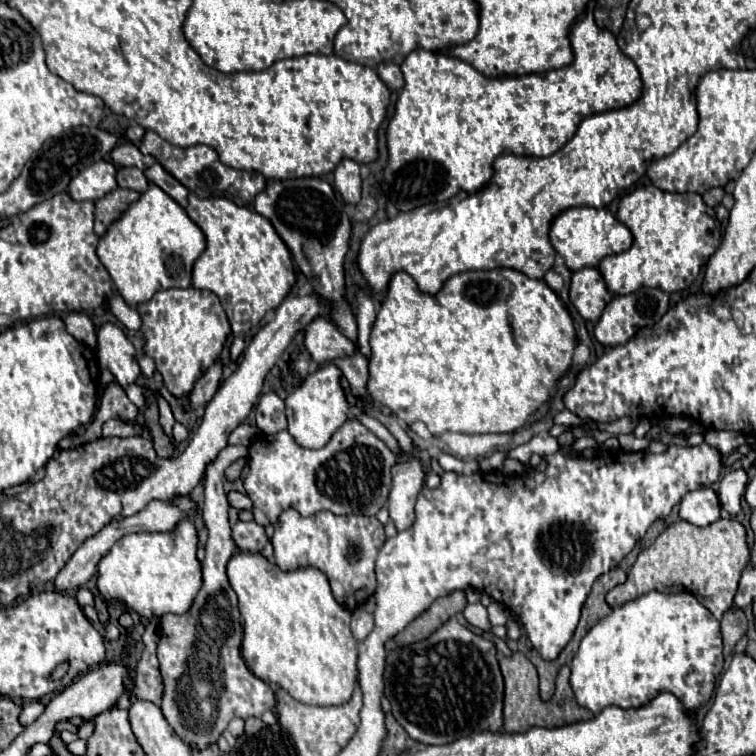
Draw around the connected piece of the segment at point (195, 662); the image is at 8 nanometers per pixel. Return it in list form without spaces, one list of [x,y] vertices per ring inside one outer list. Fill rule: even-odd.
[[[225,446],[205,468],[203,520],[209,538],[205,544],[203,584],[193,600],[193,606],[185,614],[163,616],[161,640],[157,644],[157,658],[161,662],[161,676],[165,682],[161,704],[163,716],[185,744],[197,744],[197,748],[215,744],[233,718],[259,718],[275,704],[271,686],[257,678],[241,656],[243,630],[239,624],[237,596],[225,574],[225,564],[237,548],[231,540],[231,526],[227,520],[229,502],[223,490],[223,474],[229,464],[243,456],[247,456],[245,446]]]

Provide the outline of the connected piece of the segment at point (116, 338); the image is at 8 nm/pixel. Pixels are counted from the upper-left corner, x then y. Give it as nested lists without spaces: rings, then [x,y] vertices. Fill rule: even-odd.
[[[105,324],[97,330],[97,338],[99,366],[109,370],[121,386],[133,384],[141,374],[141,368],[137,364],[135,346],[125,338],[121,328],[117,328],[115,324]]]

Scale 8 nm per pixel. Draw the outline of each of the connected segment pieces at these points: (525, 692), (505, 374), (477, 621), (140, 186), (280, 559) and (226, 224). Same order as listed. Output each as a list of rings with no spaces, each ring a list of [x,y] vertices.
[[[515,652],[509,658],[501,658],[501,672],[505,678],[505,732],[527,732],[533,726],[565,726],[579,720],[589,720],[593,714],[575,702],[571,684],[569,684],[569,666],[563,666],[557,676],[555,694],[543,702],[539,698],[539,678],[535,666],[523,656],[523,652]]]
[[[511,268],[479,270],[479,272],[469,270],[469,272],[455,274],[445,280],[443,288],[435,296],[421,292],[407,272],[395,272],[389,280],[385,298],[379,304],[377,318],[373,322],[371,336],[369,336],[369,346],[371,346],[371,358],[369,358],[367,394],[375,404],[389,408],[391,414],[399,416],[407,424],[413,424],[417,420],[425,422],[433,436],[439,436],[443,432],[461,432],[461,434],[489,434],[489,432],[499,434],[501,432],[501,434],[507,434],[507,432],[513,432],[515,428],[521,428],[527,422],[527,418],[531,418],[537,412],[537,408],[543,406],[543,402],[549,396],[549,388],[553,388],[557,380],[565,374],[565,370],[571,366],[571,356],[575,348],[575,328],[573,328],[571,316],[567,314],[563,304],[557,300],[555,292],[543,280],[527,278],[523,272],[517,272]]]
[[[477,602],[477,604],[467,604],[465,610],[463,610],[463,616],[467,618],[467,622],[469,622],[471,626],[477,626],[477,628],[481,628],[481,630],[489,630],[489,628],[491,628],[489,618],[487,618],[487,608],[485,608],[481,602]]]
[[[117,168],[117,184],[121,188],[129,188],[141,194],[147,190],[149,182],[139,168]]]
[[[285,510],[275,522],[275,562],[281,570],[313,566],[327,574],[335,600],[347,608],[359,608],[375,592],[375,560],[385,544],[383,524],[375,516],[335,516],[317,512],[303,518],[297,510]]]
[[[189,192],[187,200],[189,200],[189,204],[185,208],[187,216],[201,228],[201,232],[207,238],[207,246],[205,246],[203,254],[193,264],[193,276],[191,276],[193,286],[199,290],[213,292],[227,312],[233,334],[245,334],[253,326],[257,326],[269,310],[275,310],[281,304],[281,300],[287,298],[289,288],[295,282],[291,254],[289,254],[285,242],[273,230],[271,222],[265,220],[255,210],[251,210],[247,206],[237,206],[235,202],[231,202],[227,198],[197,198],[193,192]]]

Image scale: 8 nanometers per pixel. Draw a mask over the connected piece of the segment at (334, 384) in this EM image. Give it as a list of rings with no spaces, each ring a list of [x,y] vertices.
[[[325,366],[313,374],[309,374],[305,378],[305,382],[285,398],[285,416],[289,422],[287,432],[293,436],[293,440],[297,440],[297,444],[301,448],[323,448],[329,442],[329,438],[335,434],[335,430],[349,418],[349,406],[347,406],[343,388],[339,386],[339,376],[341,376],[341,370],[337,366]]]

